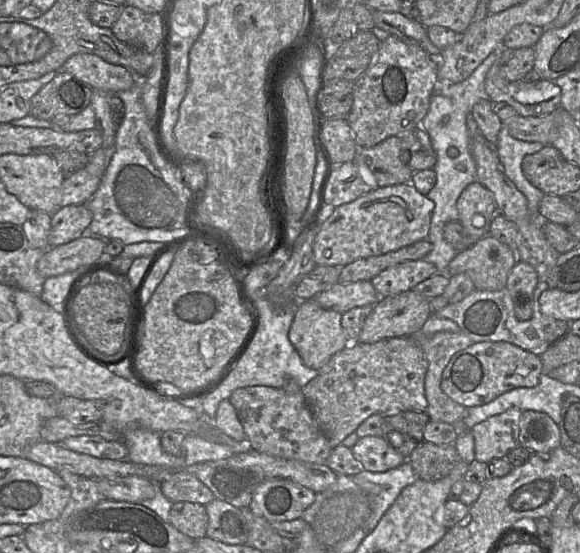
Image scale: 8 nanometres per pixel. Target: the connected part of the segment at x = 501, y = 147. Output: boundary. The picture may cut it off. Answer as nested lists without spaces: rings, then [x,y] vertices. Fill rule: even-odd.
[[[502,127],[494,146],[506,176],[526,197],[528,209],[534,217],[539,215],[539,206],[545,194],[527,180],[522,171],[522,161],[526,155],[534,154],[544,146],[540,142],[517,140],[509,134],[505,127]]]

